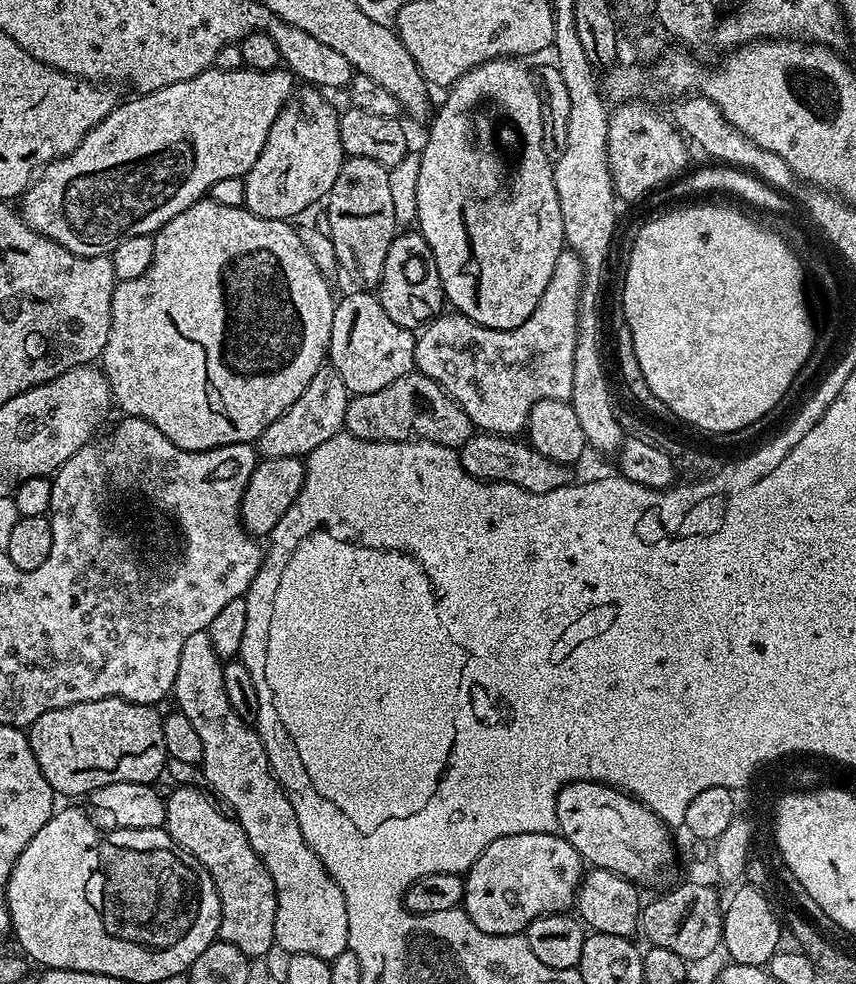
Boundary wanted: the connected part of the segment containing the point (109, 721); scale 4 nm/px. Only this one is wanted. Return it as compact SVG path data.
M107 696L101 700L91 700L90 702L78 702L71 704L65 708L58 710L50 710L46 714L42 714L30 725L30 750L34 750L34 758L38 762L38 766L42 770L42 774L46 778L46 782L50 782L53 793L64 796L84 796L87 794L95 794L102 786L110 786L110 782L138 782L139 784L152 784L156 782L159 776L166 768L166 753L164 750L164 731L162 730L161 713L156 713L157 709L151 704L135 704L129 700L123 700L117 696Z

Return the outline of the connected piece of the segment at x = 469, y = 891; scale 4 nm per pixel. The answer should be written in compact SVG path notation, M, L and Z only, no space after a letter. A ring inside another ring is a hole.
M556 832L510 834L490 842L464 876L462 911L482 934L519 936L540 916L573 907L582 879L578 850Z

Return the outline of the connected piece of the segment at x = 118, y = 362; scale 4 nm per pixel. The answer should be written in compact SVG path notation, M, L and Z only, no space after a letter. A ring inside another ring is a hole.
M211 198L198 200L186 210L182 210L182 214L170 218L170 222L166 222L155 232L152 236L152 241L154 242L154 262L150 262L150 270L146 270L146 274L142 274L139 278L119 281L114 290L114 298L110 302L110 334L104 347L102 371L105 378L108 379L115 407L117 404L124 416L142 418L146 422L158 426L158 430L162 430L162 434L166 434L166 438L170 438L170 442L174 442L174 446L178 446L187 452L205 452L211 448L221 448L222 446L230 446L231 444L252 444L259 441L262 430L266 430L266 426L270 426L270 422L274 422L286 410L290 410L290 406L294 406L294 402L298 402L298 398L304 393L306 386L314 378L314 374L318 374L318 370L325 367L328 355L328 343L330 342L330 326L334 326L334 310L336 309L336 300L334 299L334 295L332 296L331 290L328 289L329 277L321 273L318 266L310 260L306 247L302 246L302 242L299 240L297 229L289 221L267 220L261 216L255 216L254 213L248 211L245 207L222 206Z

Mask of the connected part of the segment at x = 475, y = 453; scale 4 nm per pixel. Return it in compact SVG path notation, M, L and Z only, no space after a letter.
M480 432L470 437L458 449L460 461L475 480L487 480L494 484L513 484L527 492L546 494L550 490L558 490L573 483L569 465L559 464L534 450L532 445L520 438L510 436L494 436L491 432Z

